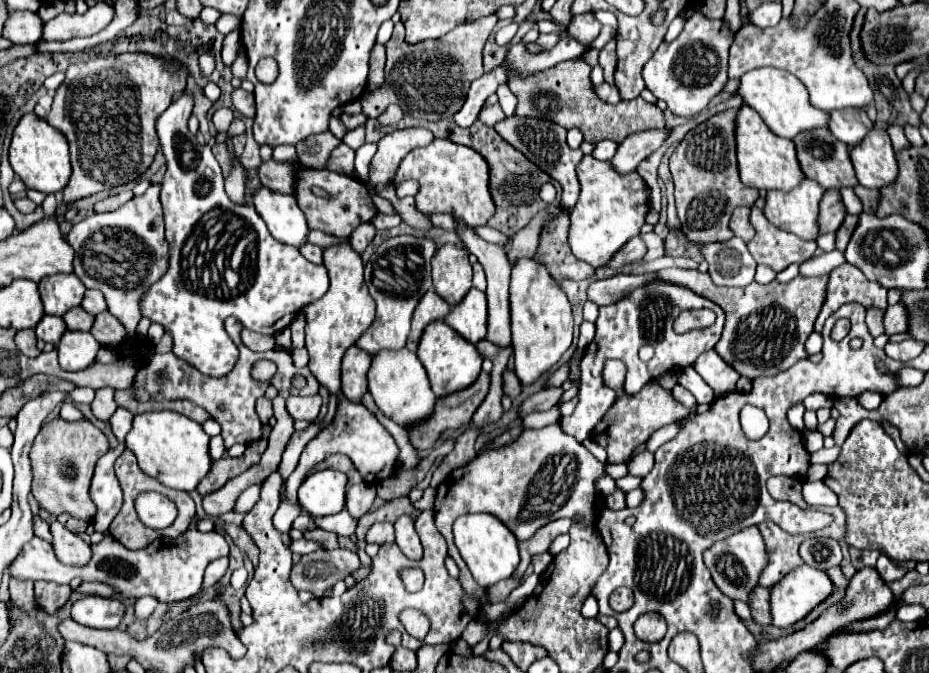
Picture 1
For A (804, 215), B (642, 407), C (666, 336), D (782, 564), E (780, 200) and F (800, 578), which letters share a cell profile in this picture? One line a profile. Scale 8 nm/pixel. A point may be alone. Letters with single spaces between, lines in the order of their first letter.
A E
B
C
D
F

